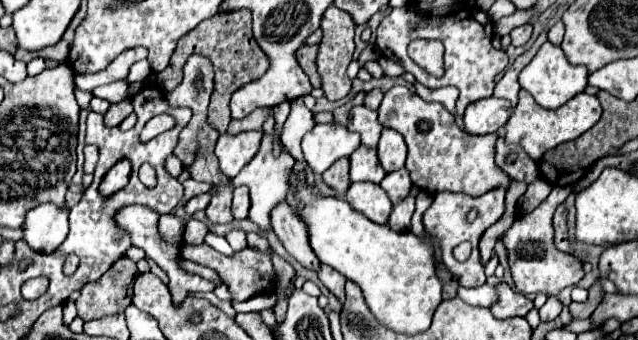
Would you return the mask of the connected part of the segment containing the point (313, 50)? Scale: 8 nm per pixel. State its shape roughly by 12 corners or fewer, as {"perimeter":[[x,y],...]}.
{"perimeter":[[319,44],[297,52],[301,68],[309,74],[313,88],[319,88],[315,58]]}

